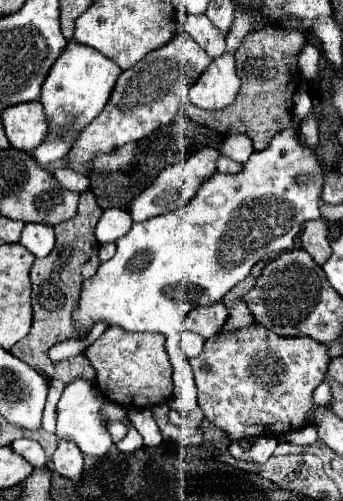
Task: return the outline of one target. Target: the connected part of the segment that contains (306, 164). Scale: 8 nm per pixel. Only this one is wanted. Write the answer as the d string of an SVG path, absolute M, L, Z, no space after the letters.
M285 129L285 133L277 133L277 137L273 137L267 149L255 151L239 173L217 171L207 177L195 197L177 211L133 225L125 209L105 209L95 227L95 237L99 243L115 243L119 239L117 253L113 259L99 265L95 277L83 283L79 307L73 313L77 333L91 329L99 319L105 319L109 325L119 325L131 333L163 333L173 367L173 398L170 400L170 408L181 415L193 411L198 407L197 388L189 360L183 357L180 348L185 315L199 305L219 303L227 291L231 291L251 273L255 263L285 249L293 249L293 237L297 237L303 223L309 219L319 219L319 195L325 181L323 177L325 171L321 169L315 151L307 149L301 137L293 133L293 129Z

